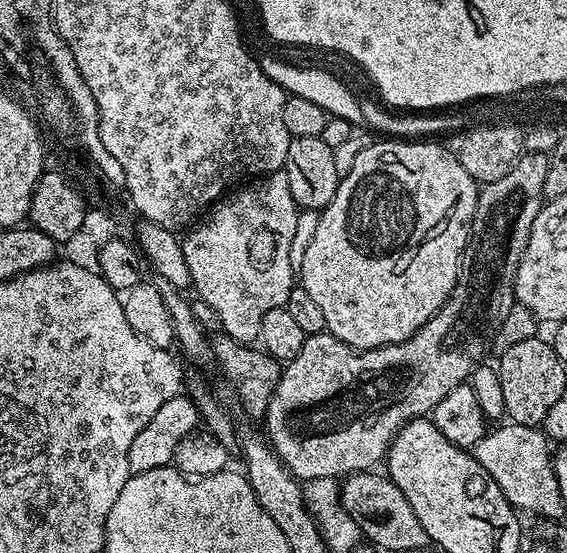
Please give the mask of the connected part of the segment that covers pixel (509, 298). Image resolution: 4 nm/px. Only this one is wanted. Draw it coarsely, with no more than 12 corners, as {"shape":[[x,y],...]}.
{"shape":[[546,155],[482,184],[459,276],[413,337],[325,330],[265,416],[300,481],[384,462],[517,305]]}

